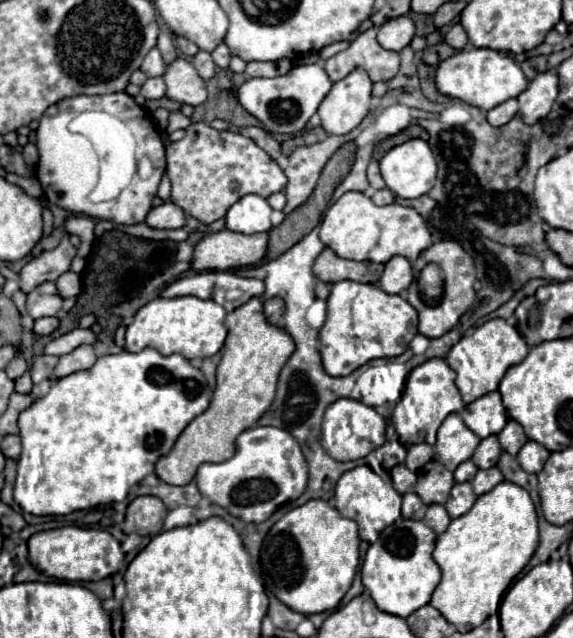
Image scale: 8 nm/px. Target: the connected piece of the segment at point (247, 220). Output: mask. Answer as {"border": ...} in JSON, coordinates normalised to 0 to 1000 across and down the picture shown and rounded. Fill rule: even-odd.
{"border":[[[428,306],[393,337],[396,359],[414,365],[459,365],[473,359],[473,324],[452,306]]]}

